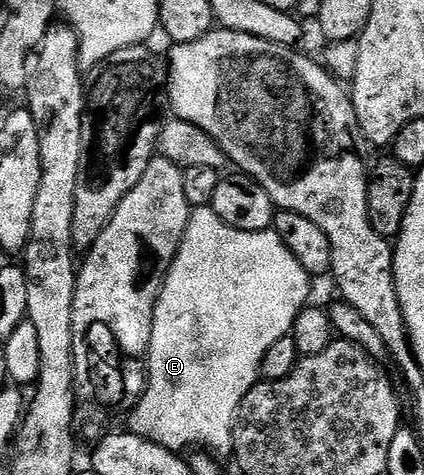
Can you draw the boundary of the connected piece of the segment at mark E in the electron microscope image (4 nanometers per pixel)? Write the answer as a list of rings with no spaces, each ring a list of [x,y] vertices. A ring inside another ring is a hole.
[[[211,207],[194,209],[157,298],[153,334],[145,357],[145,387],[135,407],[130,409],[130,431],[149,442],[157,442],[157,446],[165,446],[170,452],[183,454],[186,448],[199,448],[195,450],[230,457],[237,410],[245,394],[260,383],[261,362],[269,346],[290,336],[297,314],[308,307],[311,284],[312,277],[289,254],[275,231],[233,230],[233,226],[217,218]]]

